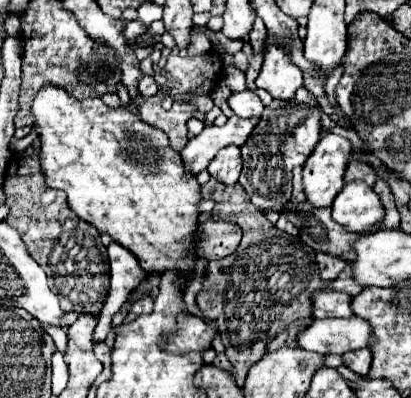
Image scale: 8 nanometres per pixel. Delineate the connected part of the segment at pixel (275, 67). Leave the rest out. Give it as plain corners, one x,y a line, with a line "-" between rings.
269,46
263,68
257,76
257,88
267,90
277,100
293,100
297,88
303,86
303,72
289,60
279,46

